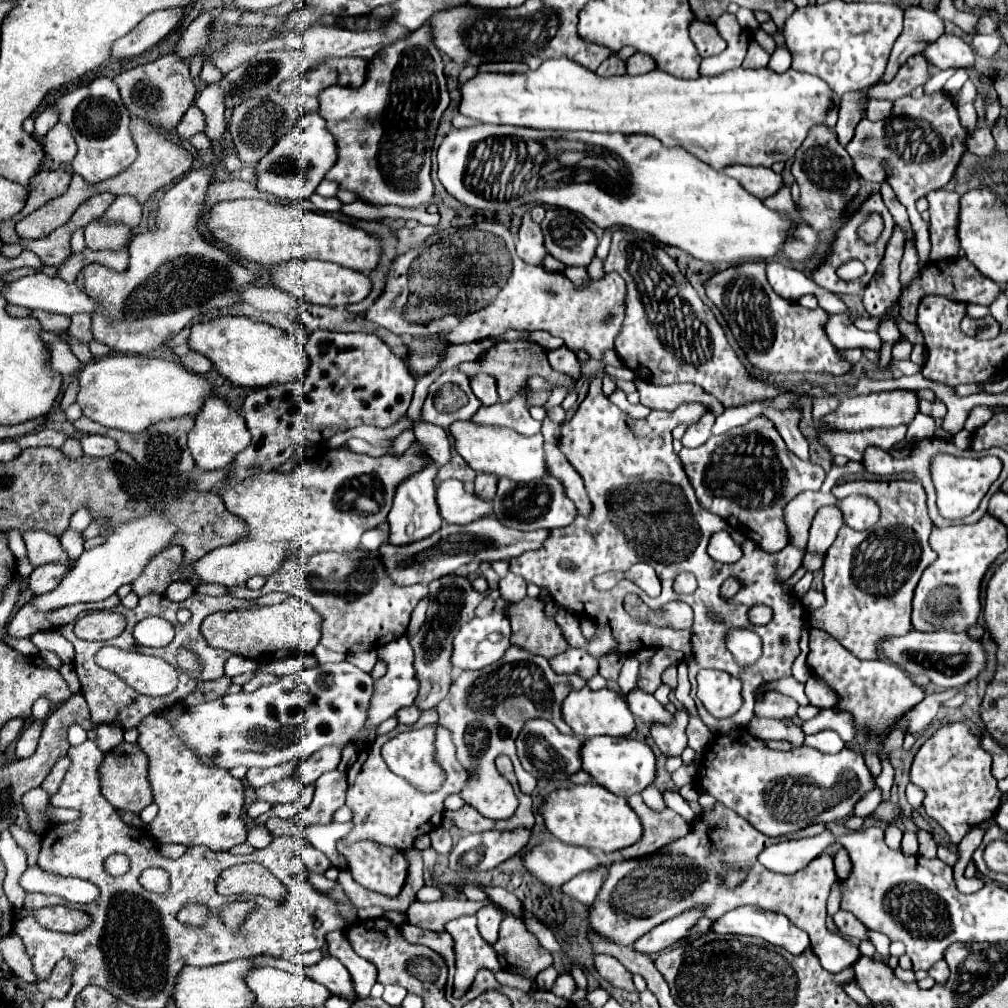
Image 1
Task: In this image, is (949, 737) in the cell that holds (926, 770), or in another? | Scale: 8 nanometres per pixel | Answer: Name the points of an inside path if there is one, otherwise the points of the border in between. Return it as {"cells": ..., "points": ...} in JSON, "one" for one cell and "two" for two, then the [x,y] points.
{"cells":"one","points":[[944,755]]}

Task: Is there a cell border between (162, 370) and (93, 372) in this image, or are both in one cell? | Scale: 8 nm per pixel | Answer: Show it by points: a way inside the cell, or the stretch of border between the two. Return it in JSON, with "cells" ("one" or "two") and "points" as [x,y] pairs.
{"cells":"one","points":[[126,380]]}

